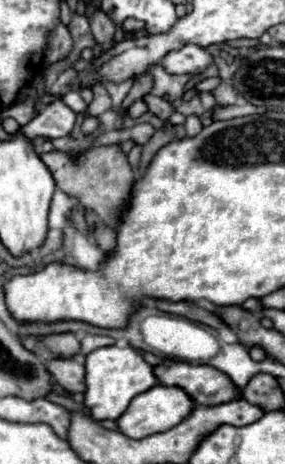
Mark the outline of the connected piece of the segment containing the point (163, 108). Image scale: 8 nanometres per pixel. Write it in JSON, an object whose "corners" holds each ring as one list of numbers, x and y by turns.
{"corners":[[147,94,147,96,143,96,143,100,147,102,147,106,149,106,149,112,155,112,159,118,163,118,165,120,165,124,169,124,169,114,173,112,173,106,165,100,165,98,157,98,157,96,153,96,153,94]]}

